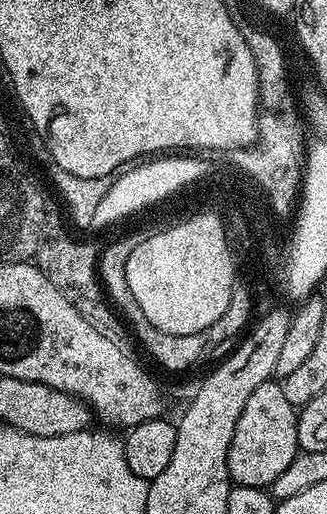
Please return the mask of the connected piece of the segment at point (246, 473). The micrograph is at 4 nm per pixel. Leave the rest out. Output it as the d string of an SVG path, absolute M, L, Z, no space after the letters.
M280 381L264 382L251 392L247 404L243 404L243 416L239 416L239 424L235 424L235 436L231 436L231 448L227 452L229 477L236 485L272 487L274 480L299 453L297 415L287 396L283 396Z

